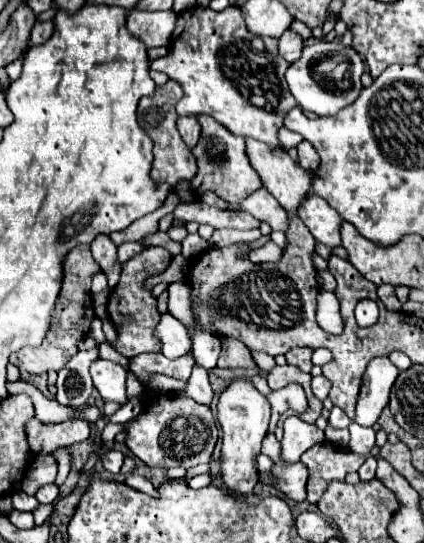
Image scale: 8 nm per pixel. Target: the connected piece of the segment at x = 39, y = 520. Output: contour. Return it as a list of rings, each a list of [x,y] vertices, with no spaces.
[[[43,504],[43,506],[37,506],[33,510],[33,516],[35,516],[35,525],[40,526],[49,518],[49,514],[53,512],[55,504]]]

